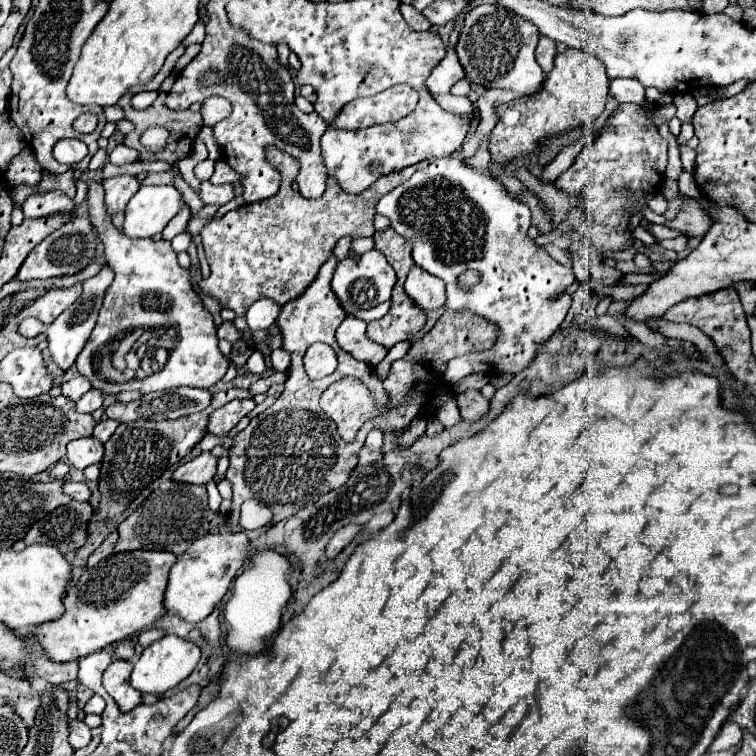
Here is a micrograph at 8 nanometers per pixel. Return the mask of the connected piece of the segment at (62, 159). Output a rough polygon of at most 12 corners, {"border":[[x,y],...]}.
{"border":[[63,139],[53,149],[54,158],[67,165],[87,155],[79,139]]}

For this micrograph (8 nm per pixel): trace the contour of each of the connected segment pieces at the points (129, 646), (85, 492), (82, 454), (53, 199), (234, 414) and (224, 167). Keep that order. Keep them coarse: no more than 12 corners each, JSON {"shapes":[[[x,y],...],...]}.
{"shapes":[[[131,641],[119,643],[115,649],[117,659],[125,661],[135,657]],[[63,483],[63,493],[75,501],[87,501],[91,495],[85,483]],[[93,437],[67,445],[67,459],[85,469],[103,459],[103,443]],[[63,191],[31,193],[25,217],[47,217],[75,207]],[[231,401],[211,413],[207,431],[227,435],[256,403]],[[217,161],[211,183],[235,183],[239,175],[225,161]]]}

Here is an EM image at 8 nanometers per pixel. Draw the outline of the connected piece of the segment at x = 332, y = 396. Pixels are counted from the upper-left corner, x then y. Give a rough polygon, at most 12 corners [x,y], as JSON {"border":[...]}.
{"border":[[343,377],[321,395],[321,409],[345,441],[379,411],[371,391]]}

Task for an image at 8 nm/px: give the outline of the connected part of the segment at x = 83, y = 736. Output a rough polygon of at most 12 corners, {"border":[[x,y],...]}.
{"border":[[69,719],[73,749],[91,741],[91,729],[81,719]]}

